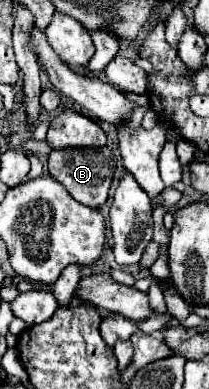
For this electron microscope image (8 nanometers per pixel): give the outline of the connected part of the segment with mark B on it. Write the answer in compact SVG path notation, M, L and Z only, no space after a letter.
M106 146L88 148L88 150L80 150L80 148L52 150L48 156L50 176L56 178L68 190L68 194L72 194L74 200L78 200L80 204L90 206L90 208L100 208L106 202L114 170L116 170L116 158Z

